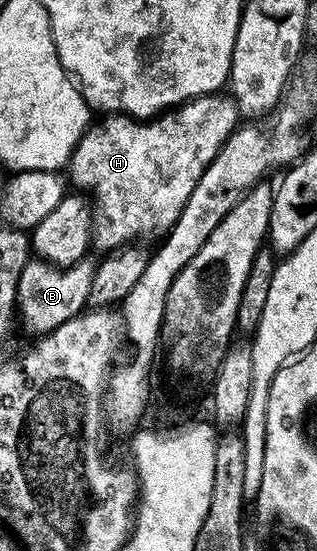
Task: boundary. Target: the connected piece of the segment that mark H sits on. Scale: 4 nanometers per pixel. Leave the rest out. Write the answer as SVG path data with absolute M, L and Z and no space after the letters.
M221 91L197 96L148 120L135 120L125 114L106 114L99 120L102 120L99 124L98 121L91 123L70 156L69 183L78 187L75 189L92 194L92 200L102 200L102 204L110 200L110 204L114 204L114 212L138 212L138 208L154 208L154 212L150 212L150 216L154 216L154 224L158 224L158 220L176 222L174 212L179 212L178 204L188 202L188 194L196 190L200 174L208 170L212 158L216 158L224 142L240 124L234 97Z

